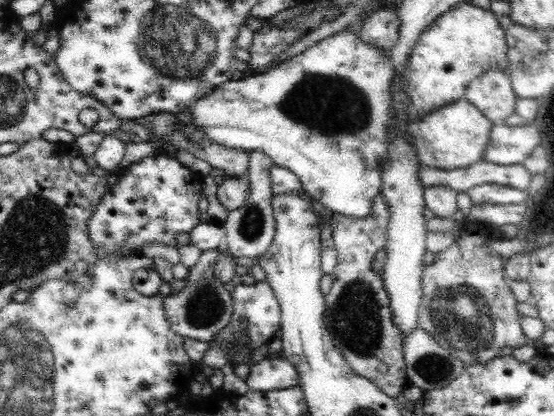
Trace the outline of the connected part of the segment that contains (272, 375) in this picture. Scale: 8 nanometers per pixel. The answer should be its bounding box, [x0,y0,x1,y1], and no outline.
[248,359,298,393]

